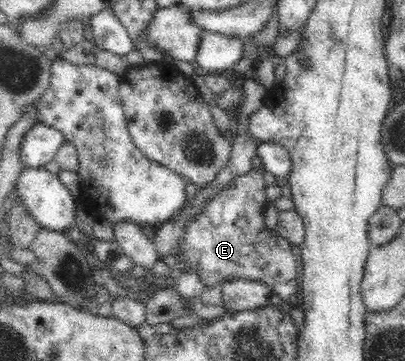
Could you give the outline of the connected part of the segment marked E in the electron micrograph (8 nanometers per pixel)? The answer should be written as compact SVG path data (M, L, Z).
M253 166L248 172L239 177L235 177L229 187L217 191L209 203L205 203L199 215L195 215L190 220L187 228L187 235L183 237L183 249L185 253L181 255L189 265L193 265L199 273L199 278L207 287L223 281L225 277L259 279L259 282L265 283L267 287L279 295L285 303L296 305L299 300L297 295L297 259L293 256L291 244L284 237L278 237L264 223L264 212L269 205L266 194L264 168Z

